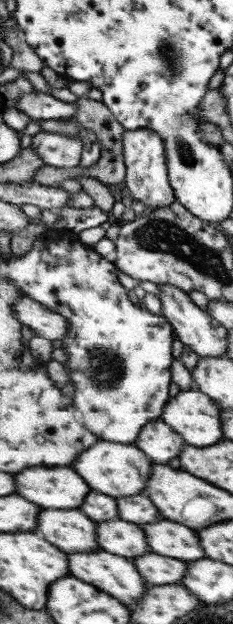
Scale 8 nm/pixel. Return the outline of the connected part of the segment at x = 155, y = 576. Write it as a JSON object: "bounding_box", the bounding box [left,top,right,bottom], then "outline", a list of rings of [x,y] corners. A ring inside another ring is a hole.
{"bounding_box":[133,552,188,585],"outline":[[[153,552],[134,557],[133,563],[148,583],[155,585],[181,584],[188,570],[185,561]]]}

